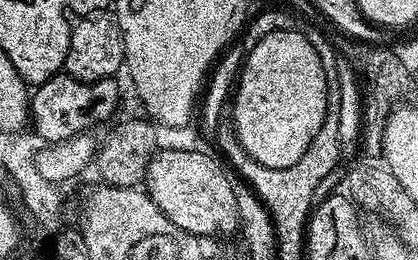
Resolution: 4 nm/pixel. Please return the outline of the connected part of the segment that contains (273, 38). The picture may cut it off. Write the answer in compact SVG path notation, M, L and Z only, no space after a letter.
M278 28L274 34L266 34L266 38L248 52L230 108L230 120L232 116L236 123L235 139L245 154L262 162L262 166L294 166L294 162L306 154L306 146L314 142L314 134L318 134L327 113L326 74L303 31Z

